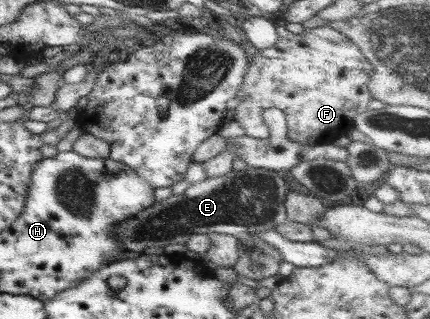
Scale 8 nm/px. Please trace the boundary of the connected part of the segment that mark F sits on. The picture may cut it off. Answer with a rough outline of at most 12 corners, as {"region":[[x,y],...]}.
{"region":[[308,27],[248,61],[232,119],[331,143],[367,110],[372,67],[342,33]]}

